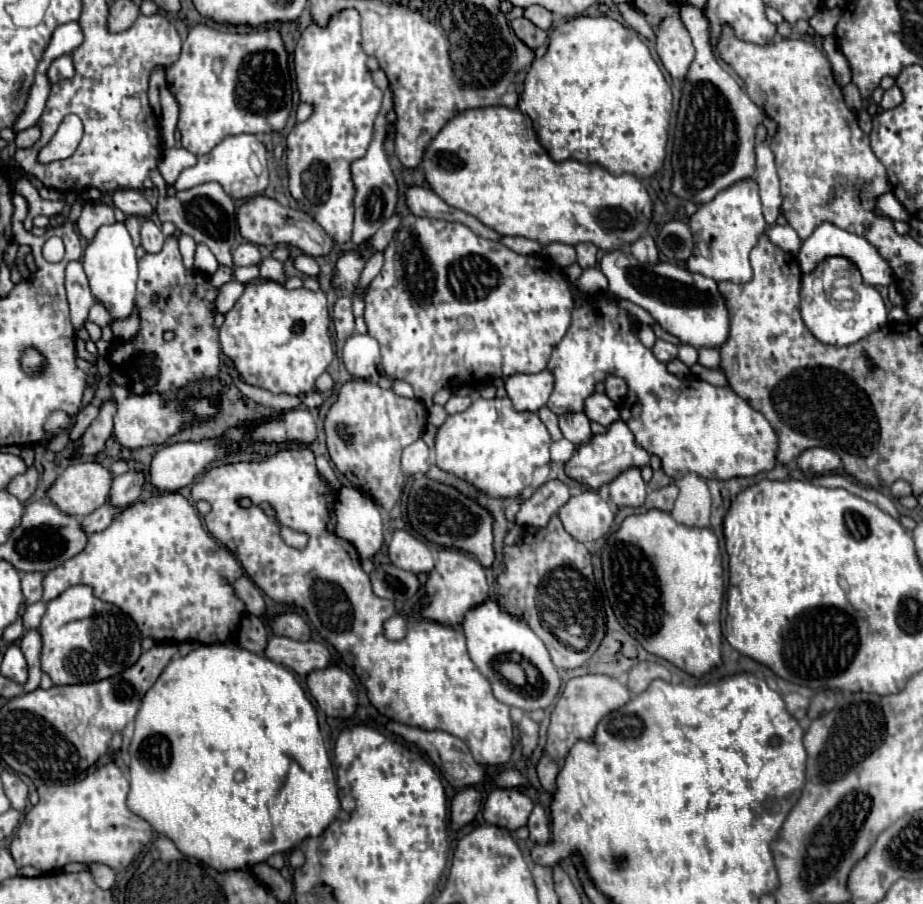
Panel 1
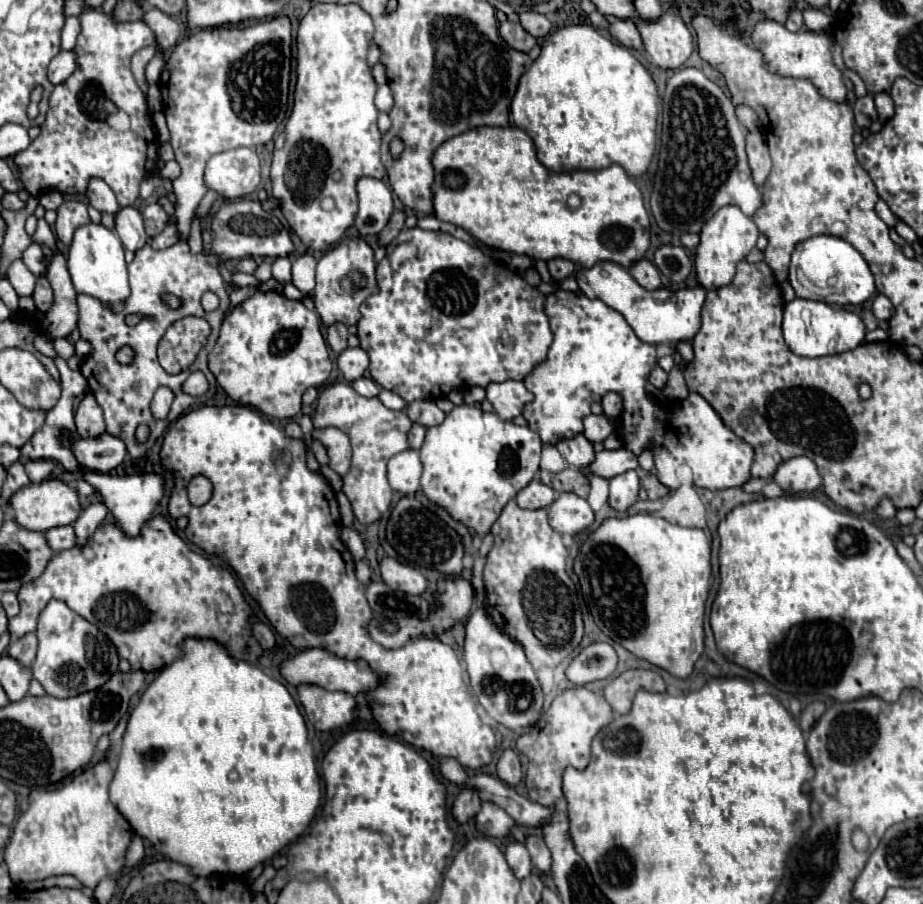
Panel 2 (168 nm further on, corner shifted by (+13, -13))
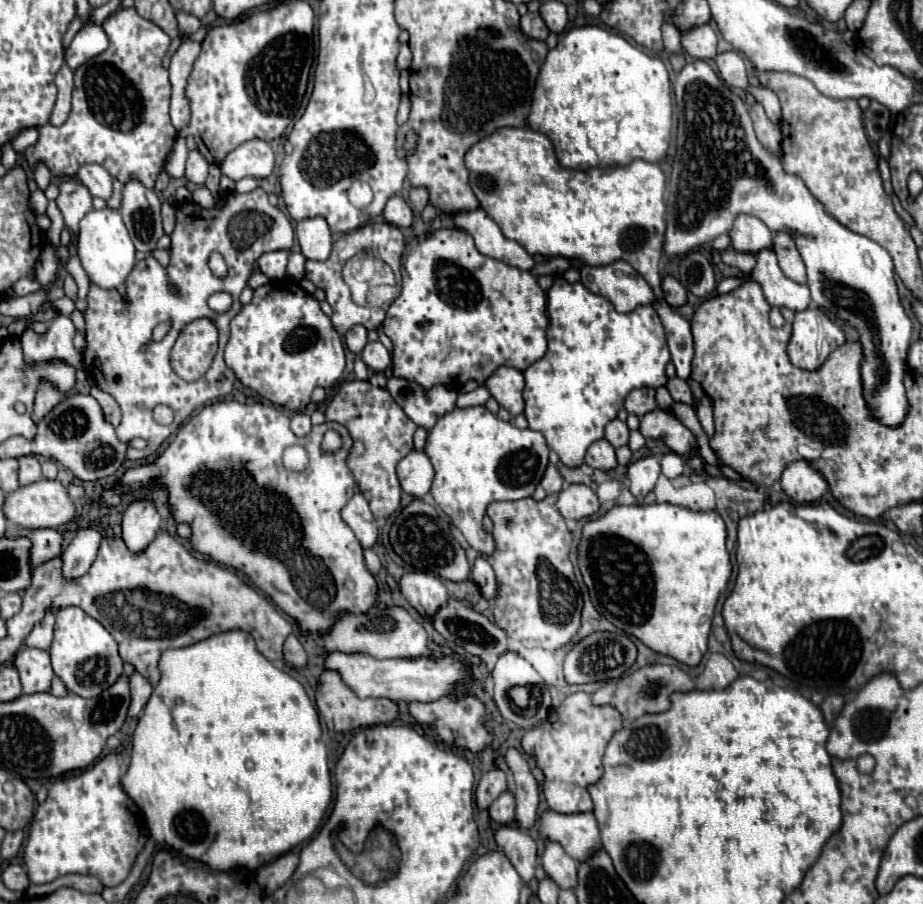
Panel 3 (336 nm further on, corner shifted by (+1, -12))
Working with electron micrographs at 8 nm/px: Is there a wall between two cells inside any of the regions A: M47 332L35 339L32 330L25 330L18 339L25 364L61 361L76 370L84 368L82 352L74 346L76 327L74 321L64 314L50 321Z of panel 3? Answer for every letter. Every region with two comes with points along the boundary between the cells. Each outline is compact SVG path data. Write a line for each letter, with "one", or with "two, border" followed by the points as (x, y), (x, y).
A: one

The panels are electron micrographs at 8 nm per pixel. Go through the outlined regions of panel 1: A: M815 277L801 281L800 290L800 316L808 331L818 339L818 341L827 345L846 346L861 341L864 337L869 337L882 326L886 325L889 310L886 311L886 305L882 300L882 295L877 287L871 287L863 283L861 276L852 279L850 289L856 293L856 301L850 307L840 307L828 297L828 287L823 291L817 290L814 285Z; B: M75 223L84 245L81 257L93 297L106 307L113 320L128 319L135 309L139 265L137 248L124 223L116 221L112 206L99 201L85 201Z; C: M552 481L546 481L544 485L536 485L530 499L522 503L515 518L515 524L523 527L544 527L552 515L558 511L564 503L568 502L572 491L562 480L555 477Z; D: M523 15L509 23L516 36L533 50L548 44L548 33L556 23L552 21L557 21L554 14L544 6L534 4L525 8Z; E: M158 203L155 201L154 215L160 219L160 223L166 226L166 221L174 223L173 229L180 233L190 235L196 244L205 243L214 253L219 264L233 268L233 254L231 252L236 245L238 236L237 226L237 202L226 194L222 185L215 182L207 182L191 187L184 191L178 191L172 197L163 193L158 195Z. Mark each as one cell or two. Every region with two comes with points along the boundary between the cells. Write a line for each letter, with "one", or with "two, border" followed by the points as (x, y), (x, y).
A: one
B: two, border (115, 221), (110, 224), (104, 224), (86, 242)
C: one
D: two, border (522, 16), (535, 24), (548, 31)
E: one

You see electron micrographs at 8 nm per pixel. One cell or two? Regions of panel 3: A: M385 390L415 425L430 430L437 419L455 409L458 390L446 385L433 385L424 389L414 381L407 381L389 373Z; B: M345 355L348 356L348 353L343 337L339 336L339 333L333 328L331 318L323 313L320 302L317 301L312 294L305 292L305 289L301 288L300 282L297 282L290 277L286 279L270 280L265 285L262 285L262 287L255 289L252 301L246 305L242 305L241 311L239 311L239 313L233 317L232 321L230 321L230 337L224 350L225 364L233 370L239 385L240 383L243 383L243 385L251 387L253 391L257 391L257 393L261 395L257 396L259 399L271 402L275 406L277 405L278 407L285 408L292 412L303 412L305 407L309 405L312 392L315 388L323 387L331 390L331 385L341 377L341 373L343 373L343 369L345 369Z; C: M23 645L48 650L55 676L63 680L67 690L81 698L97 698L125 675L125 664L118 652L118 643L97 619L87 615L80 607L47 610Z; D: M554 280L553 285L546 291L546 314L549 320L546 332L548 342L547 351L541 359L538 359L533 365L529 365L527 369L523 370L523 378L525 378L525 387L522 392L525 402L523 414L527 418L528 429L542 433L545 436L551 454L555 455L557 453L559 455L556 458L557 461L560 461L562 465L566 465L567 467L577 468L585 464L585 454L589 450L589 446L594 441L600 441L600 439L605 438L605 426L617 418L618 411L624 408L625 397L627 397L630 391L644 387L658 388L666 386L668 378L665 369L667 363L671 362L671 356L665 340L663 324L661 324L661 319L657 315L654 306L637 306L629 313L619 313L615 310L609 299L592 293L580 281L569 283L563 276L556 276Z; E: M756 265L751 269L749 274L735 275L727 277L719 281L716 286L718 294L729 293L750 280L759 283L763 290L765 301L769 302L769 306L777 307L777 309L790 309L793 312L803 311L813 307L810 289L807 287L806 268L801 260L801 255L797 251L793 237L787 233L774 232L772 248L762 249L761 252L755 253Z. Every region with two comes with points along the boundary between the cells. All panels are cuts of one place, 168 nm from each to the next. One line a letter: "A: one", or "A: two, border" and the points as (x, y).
A: one
B: one
C: two, border (55, 611), (53, 636), (48, 650)
D: one
E: two, border (772, 248), (771, 250), (777, 259), (780, 270), (792, 280), (805, 284)

